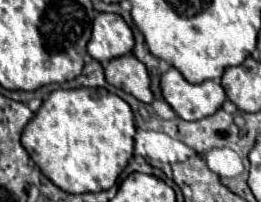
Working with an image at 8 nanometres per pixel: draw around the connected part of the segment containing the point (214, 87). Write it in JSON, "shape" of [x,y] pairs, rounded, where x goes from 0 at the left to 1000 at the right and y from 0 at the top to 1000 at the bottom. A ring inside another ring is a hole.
{"shape":[[[648,337],[617,376],[617,465],[670,564],[724,604],[824,564],[870,495],[839,406],[785,396],[770,416],[724,416],[678,337]]]}

